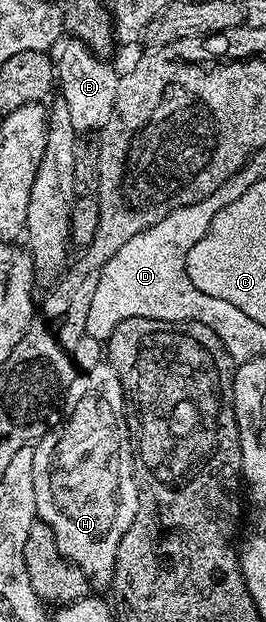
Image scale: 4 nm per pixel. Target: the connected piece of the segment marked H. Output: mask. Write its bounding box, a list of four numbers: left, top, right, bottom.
[33,362,140,586]

